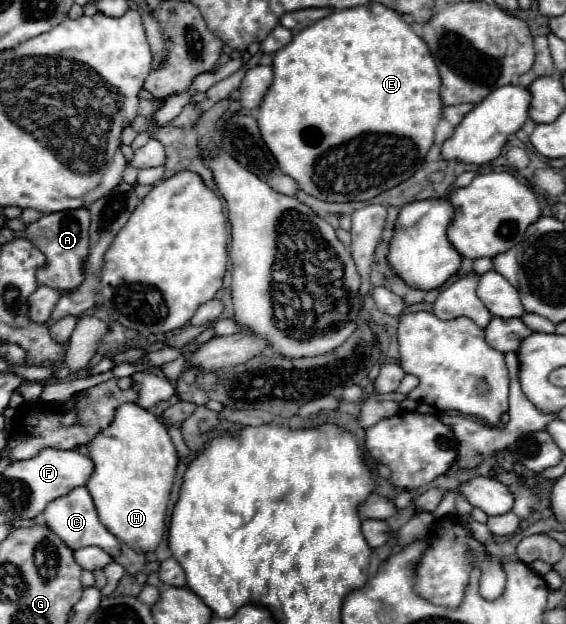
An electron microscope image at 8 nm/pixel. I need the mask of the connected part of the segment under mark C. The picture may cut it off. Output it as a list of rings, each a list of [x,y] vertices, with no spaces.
[[[75,487],[71,493],[53,499],[45,507],[45,513],[41,517],[53,529],[53,533],[57,533],[73,551],[97,545],[113,557],[121,555],[121,541],[113,533],[109,533],[109,529],[99,521],[93,499],[91,499],[91,493],[87,491],[87,487]]]

